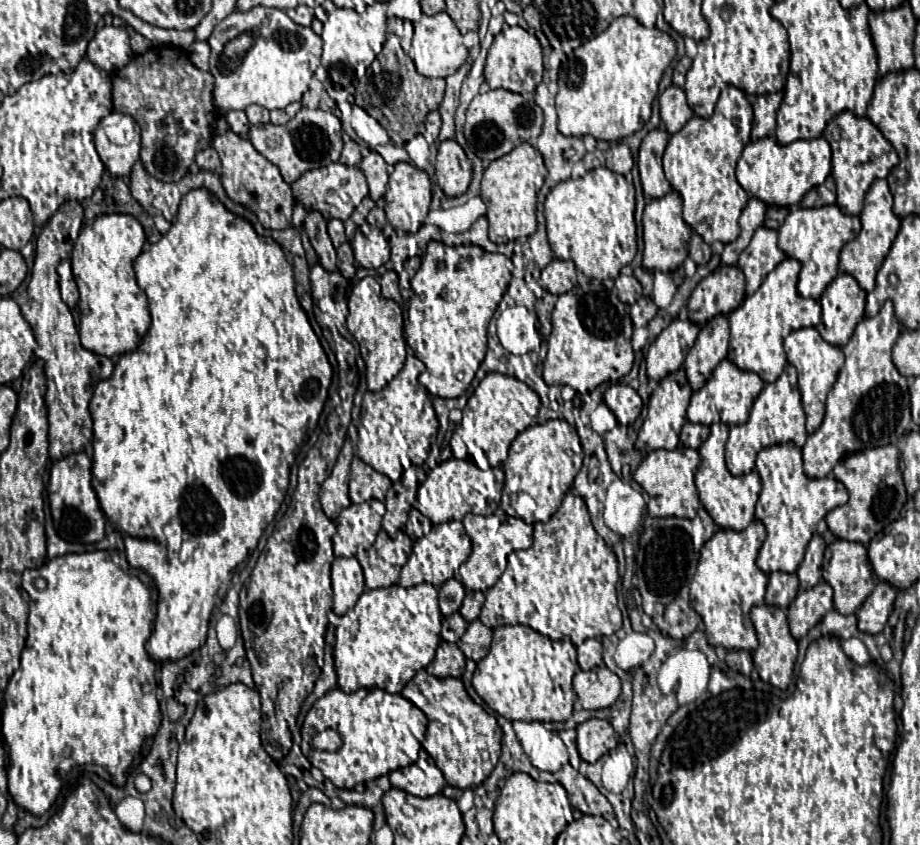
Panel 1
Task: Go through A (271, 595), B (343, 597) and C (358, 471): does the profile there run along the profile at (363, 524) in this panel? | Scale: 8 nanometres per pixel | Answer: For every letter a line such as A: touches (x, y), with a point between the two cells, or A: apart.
A: touches (332, 540)
B: touches (347, 557)
C: touches (369, 500)

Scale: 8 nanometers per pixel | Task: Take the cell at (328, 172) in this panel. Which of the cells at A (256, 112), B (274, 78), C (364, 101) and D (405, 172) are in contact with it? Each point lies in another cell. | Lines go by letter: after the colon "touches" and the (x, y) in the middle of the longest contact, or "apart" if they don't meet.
A: apart
B: apart
C: apart
D: apart

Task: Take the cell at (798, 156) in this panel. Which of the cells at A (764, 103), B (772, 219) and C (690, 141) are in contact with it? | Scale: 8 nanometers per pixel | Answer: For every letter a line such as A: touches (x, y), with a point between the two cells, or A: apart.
A: touches (763, 138)
B: touches (778, 206)
C: touches (735, 174)

